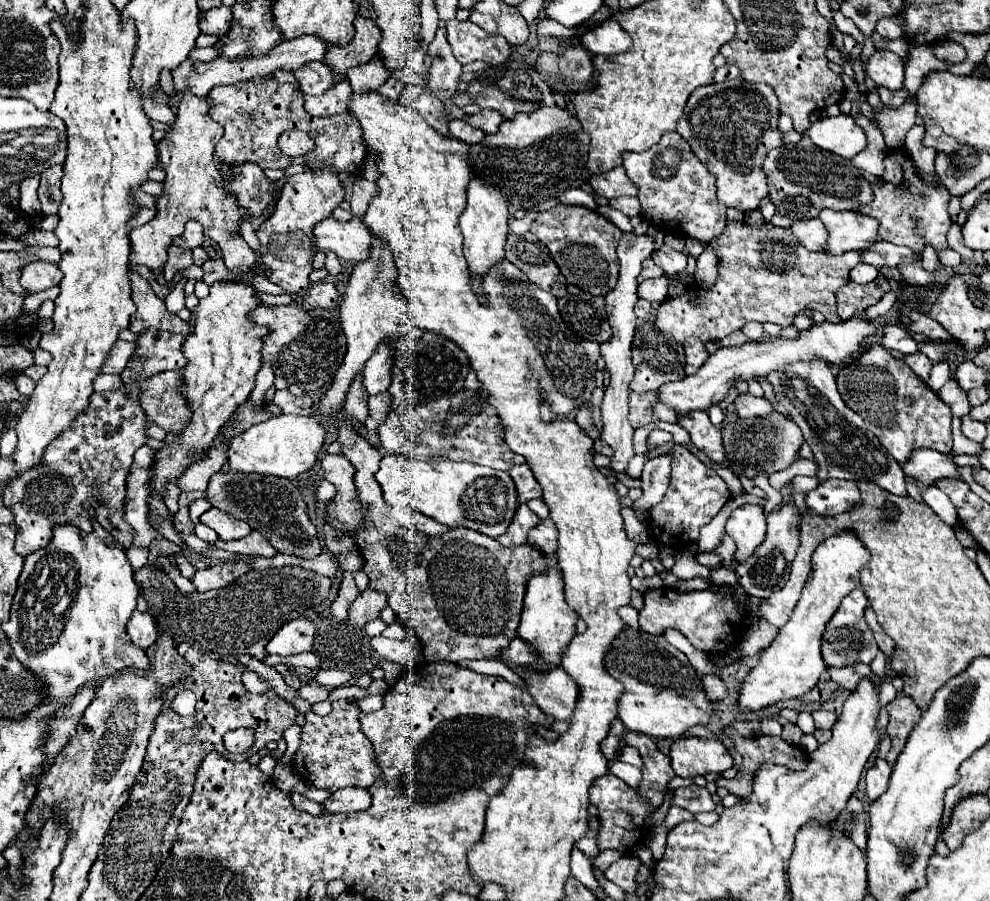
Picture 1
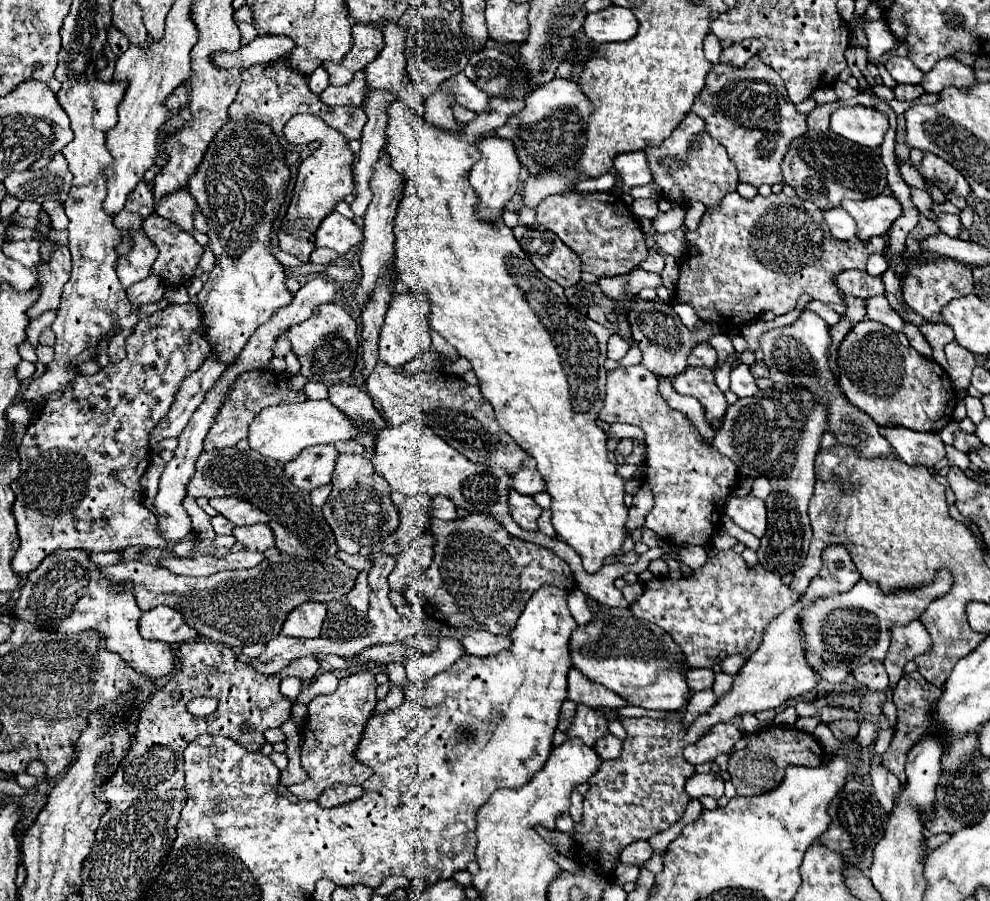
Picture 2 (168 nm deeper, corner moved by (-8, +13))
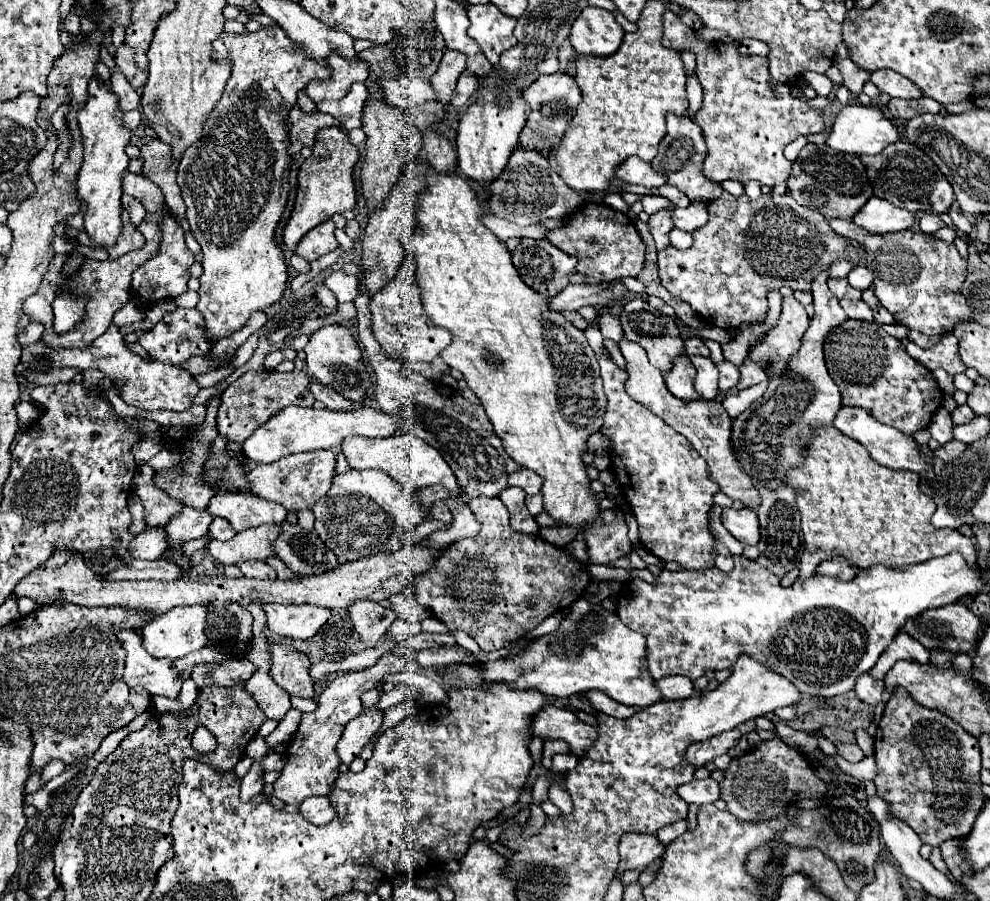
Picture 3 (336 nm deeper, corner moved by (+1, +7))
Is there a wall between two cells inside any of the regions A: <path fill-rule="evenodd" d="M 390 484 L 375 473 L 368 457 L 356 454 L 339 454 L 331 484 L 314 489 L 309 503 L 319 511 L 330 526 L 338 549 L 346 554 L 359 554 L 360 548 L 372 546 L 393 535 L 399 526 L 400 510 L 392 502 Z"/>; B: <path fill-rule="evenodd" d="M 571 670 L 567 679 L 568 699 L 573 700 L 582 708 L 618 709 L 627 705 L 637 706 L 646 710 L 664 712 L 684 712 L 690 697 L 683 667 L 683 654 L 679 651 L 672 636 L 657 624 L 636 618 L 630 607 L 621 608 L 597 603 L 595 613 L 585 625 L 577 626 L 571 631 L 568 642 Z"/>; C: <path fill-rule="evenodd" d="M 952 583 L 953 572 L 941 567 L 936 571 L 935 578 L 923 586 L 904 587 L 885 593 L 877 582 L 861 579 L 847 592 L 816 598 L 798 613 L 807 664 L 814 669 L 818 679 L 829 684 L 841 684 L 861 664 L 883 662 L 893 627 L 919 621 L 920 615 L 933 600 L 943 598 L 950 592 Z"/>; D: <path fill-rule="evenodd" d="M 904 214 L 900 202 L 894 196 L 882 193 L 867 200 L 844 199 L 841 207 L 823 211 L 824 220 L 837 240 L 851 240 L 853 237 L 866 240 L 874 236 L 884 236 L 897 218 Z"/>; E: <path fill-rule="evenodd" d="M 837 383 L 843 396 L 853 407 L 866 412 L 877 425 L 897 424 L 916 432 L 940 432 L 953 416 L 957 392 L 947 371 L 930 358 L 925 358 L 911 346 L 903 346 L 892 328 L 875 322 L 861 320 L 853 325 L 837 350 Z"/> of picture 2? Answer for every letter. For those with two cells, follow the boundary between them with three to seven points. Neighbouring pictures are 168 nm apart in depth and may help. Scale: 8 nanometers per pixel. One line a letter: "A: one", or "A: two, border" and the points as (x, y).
A: two, border (331, 484), (331, 489), (319, 510)
B: two, border (571, 667), (578, 669), (588, 679), (615, 691), (627, 704)
C: one
D: two, border (841, 207), (853, 217), (857, 236)
E: one

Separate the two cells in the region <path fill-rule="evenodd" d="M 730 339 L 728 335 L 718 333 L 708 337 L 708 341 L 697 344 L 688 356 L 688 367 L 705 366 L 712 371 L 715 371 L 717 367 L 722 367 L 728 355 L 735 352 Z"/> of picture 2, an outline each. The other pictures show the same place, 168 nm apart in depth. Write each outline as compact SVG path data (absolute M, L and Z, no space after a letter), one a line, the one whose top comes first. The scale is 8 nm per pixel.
M714 334L714 336L708 337L708 344L714 348L718 356L718 365L717 367L722 367L723 362L728 358L728 355L735 352L735 348L732 345L731 338L726 334Z
M703 341L701 344L697 344L692 352L690 352L687 364L688 367L705 366L705 368L715 371L718 365L717 352L707 341Z

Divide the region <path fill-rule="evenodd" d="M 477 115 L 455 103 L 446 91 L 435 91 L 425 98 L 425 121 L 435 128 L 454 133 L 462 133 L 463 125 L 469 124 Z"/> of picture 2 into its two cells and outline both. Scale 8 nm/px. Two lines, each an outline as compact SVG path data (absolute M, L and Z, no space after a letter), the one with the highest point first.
M435 91L425 98L425 121L433 124L435 128L454 133L462 133L463 125L454 119L451 105L455 103L451 94L446 91Z
M453 103L453 105L451 105L451 110L453 112L454 119L456 119L456 121L461 125L469 124L477 115L477 113L463 108L458 103Z

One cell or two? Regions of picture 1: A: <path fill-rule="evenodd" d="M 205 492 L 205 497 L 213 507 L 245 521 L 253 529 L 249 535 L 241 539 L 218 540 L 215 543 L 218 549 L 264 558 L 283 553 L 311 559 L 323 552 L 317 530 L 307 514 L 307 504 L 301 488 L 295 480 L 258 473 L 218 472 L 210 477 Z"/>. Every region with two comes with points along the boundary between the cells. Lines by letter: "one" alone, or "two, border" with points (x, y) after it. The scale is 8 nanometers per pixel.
A: two, border (253, 530), (257, 530), (277, 552)

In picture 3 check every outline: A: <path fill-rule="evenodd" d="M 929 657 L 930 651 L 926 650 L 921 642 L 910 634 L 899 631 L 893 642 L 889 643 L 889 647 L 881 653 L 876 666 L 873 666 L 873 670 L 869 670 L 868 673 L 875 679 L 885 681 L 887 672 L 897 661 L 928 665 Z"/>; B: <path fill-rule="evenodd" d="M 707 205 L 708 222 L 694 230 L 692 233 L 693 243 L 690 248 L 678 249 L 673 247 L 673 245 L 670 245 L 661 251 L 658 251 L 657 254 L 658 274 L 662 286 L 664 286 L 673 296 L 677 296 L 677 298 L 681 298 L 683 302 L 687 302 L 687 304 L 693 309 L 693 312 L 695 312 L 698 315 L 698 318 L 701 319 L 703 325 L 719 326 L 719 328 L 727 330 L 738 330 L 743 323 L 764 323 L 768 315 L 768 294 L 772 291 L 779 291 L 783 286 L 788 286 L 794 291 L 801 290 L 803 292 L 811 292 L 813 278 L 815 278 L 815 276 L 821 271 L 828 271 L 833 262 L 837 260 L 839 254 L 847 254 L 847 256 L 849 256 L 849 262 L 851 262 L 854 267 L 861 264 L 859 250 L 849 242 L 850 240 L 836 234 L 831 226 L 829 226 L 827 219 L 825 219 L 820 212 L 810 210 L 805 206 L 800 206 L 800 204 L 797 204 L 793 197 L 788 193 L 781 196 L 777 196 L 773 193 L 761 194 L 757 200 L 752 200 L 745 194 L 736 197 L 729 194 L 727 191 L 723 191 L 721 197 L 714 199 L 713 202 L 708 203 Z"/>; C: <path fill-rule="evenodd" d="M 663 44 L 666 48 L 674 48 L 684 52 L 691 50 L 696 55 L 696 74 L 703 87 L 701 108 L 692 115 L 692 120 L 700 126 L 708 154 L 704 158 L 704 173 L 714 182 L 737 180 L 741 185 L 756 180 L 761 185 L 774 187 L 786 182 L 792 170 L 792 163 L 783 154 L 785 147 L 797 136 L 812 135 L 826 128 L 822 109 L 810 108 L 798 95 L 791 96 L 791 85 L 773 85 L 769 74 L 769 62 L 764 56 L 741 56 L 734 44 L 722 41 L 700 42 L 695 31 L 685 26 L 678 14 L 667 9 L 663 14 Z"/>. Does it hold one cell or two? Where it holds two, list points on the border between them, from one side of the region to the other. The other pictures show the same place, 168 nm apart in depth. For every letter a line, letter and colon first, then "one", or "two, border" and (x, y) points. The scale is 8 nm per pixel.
A: one
B: one
C: one

